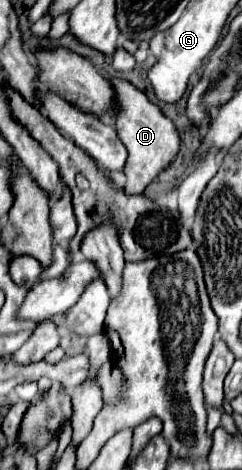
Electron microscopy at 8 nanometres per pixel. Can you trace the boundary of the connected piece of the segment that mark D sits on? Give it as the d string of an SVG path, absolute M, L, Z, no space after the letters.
M109 76L107 78L111 88L113 88L113 102L115 102L115 110L111 112L111 118L115 122L119 140L123 142L123 146L129 152L129 158L125 162L123 174L125 174L125 194L141 194L145 190L145 186L173 160L173 156L179 150L179 134L173 126L173 122L169 118L165 118L161 114L161 110L149 102L149 98L135 88L129 80L117 78L117 76Z

